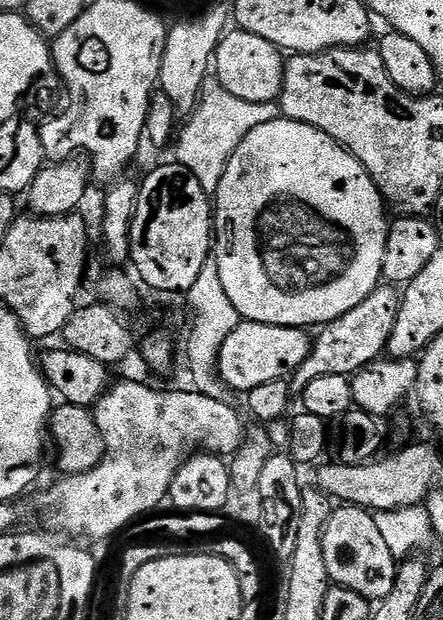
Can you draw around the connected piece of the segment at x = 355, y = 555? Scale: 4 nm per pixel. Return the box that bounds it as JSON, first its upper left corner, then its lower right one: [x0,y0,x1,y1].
[322,507,398,603]

